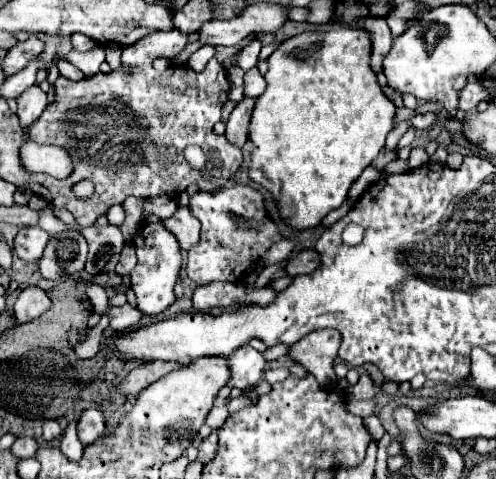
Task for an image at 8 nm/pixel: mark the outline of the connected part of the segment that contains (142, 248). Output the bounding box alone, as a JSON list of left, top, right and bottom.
[130,222,182,316]

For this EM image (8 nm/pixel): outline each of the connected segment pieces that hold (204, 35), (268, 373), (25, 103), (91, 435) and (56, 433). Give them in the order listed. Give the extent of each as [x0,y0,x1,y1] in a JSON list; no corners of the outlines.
[[200,2,290,46],[264,368,289,385],[18,84,46,128],[78,402,106,444],[42,420,62,440]]

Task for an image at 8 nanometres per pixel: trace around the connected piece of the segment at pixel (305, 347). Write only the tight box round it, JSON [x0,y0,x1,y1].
[290,330,342,388]

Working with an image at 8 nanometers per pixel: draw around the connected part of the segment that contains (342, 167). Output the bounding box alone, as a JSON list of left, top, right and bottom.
[248,26,396,228]

